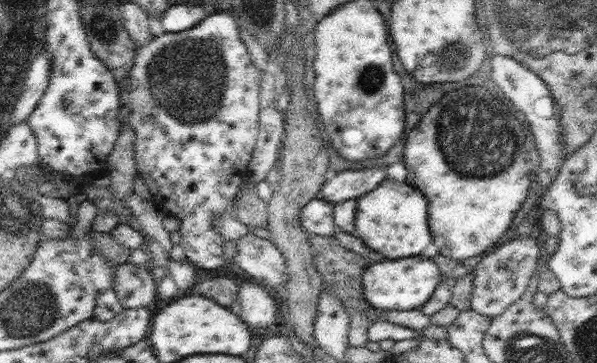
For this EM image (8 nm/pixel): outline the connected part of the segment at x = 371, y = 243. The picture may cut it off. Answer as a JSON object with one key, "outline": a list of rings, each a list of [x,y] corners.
{"outline":[[[385,178],[377,188],[357,198],[355,234],[372,250],[388,255],[388,259],[418,255],[432,241],[428,227],[428,201],[406,181]]]}

